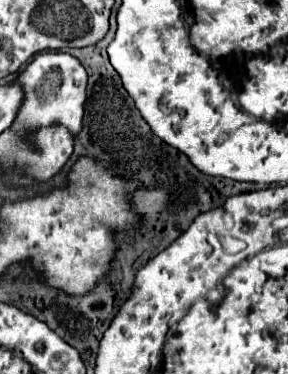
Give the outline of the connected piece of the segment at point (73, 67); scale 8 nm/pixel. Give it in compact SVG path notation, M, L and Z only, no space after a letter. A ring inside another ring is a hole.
M44 51L39 53L28 68L16 78L24 86L24 104L14 120L16 136L24 136L34 128L62 122L72 134L82 128L84 100L86 100L86 70L80 60L66 52Z

